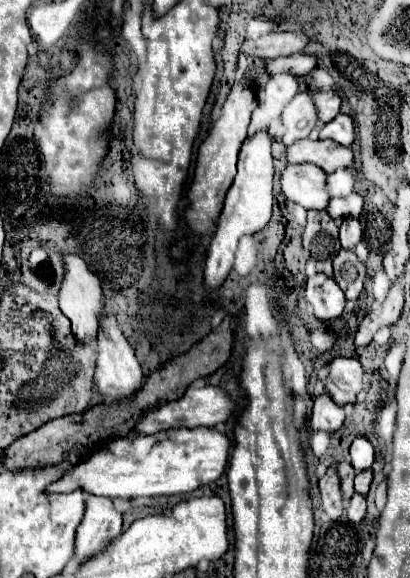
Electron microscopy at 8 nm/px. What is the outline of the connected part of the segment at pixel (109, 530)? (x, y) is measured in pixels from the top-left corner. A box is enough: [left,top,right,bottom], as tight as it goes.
[76,494,122,560]

